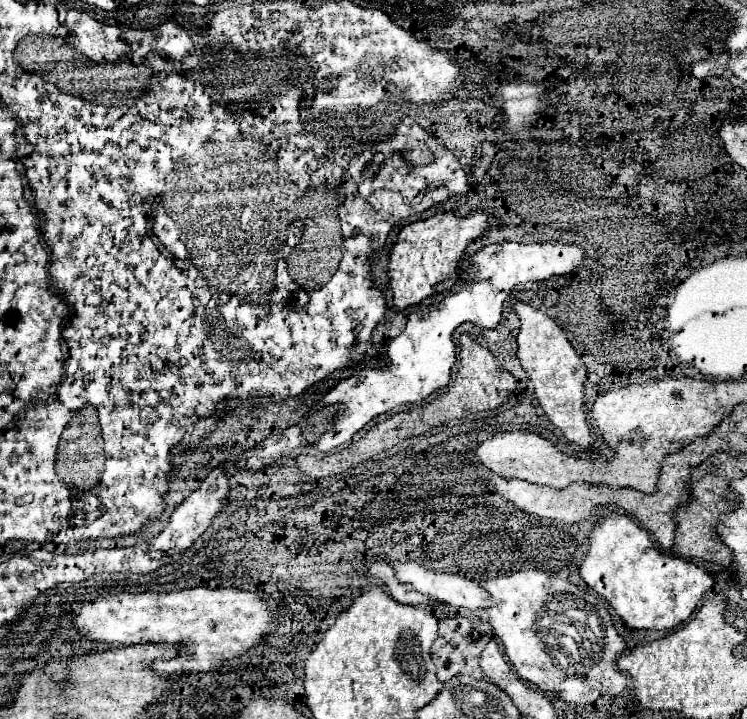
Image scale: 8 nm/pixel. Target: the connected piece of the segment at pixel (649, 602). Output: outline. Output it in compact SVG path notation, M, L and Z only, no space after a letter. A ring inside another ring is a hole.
M619 513L595 521L579 575L601 599L615 607L631 629L671 629L683 623L703 593L713 587L713 577L705 569L657 549L645 529Z

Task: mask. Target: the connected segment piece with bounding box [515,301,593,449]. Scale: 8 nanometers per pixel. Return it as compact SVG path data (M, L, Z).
M517 301L515 311L521 319L521 329L517 335L517 345L519 345L517 357L521 361L521 367L527 371L529 379L533 381L535 395L545 415L555 427L563 431L563 435L569 441L585 449L591 447L593 437L591 437L591 429L587 425L587 417L583 411L583 383L587 379L587 371L585 371L581 357L575 353L565 331L551 317L547 317L541 309L529 303Z

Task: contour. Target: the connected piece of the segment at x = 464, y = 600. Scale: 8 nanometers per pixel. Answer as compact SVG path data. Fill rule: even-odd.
M393 561L389 565L403 585L411 585L419 593L425 593L435 601L473 611L487 607L489 593L473 579L455 573L435 573L415 561Z

